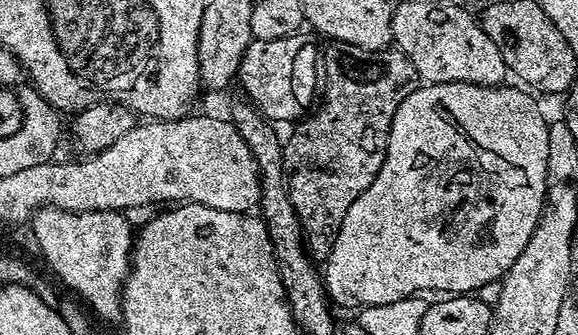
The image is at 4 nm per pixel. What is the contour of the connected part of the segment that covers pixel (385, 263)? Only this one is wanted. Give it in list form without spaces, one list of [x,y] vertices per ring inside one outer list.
[[[448,81],[438,85],[425,83],[414,93],[407,95],[407,99],[403,99],[403,103],[393,116],[381,170],[371,183],[371,187],[367,187],[367,191],[363,191],[363,195],[359,195],[359,199],[351,203],[347,219],[343,219],[343,227],[339,227],[335,247],[323,261],[325,292],[336,304],[337,301],[341,305],[358,301],[357,305],[364,307],[395,303],[404,297],[428,294],[428,289],[434,289],[437,295],[469,295],[484,284],[500,282],[505,272],[515,263],[515,259],[519,259],[523,247],[527,247],[527,239],[531,239],[535,231],[547,196],[549,125],[541,118],[536,103],[528,97],[530,94],[524,88],[516,88],[512,89],[509,83],[500,85],[472,85],[466,81]]]

